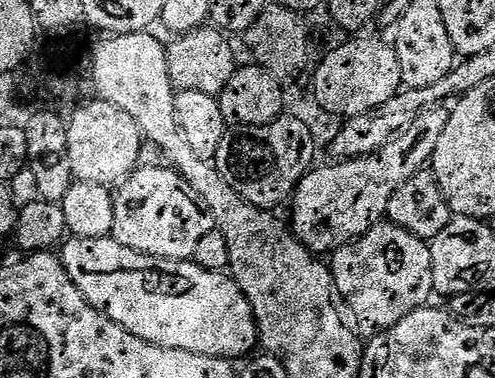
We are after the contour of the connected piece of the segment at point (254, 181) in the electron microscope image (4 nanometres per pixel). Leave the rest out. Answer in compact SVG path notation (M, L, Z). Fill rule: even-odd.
M280 116L263 126L244 126L232 129L227 137L221 140L213 165L225 180L225 184L229 184L229 188L233 188L233 192L240 194L249 204L275 208L278 202L285 201L286 203L294 195L295 188L303 179L303 175L312 169L311 161L314 160L315 153L317 153L316 144L305 125L301 124L300 120Z

